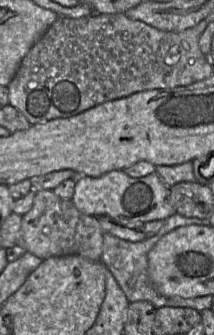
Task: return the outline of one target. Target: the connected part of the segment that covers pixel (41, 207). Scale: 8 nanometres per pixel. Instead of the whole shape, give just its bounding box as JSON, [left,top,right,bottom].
[17,190,104,261]

